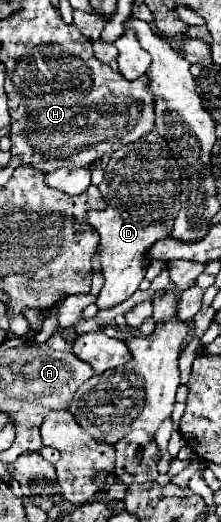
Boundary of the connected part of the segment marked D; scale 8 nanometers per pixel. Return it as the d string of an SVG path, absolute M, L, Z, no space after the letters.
M152 131L140 141L134 141L132 145L124 145L116 149L116 153L110 153L104 171L104 181L98 185L98 189L108 207L104 211L88 213L88 223L100 233L98 261L102 265L100 273L104 277L104 287L96 299L96 305L98 309L112 309L126 301L144 279L146 267L150 263L144 257L146 249L158 239L168 237L172 231L172 223L176 219L176 213L180 211L180 169L172 157L172 151L168 149L168 143L156 131Z

